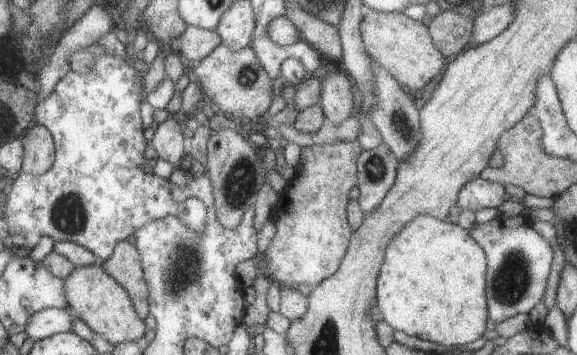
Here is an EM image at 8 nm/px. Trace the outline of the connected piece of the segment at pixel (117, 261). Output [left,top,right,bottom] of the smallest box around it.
[101,241,150,318]

